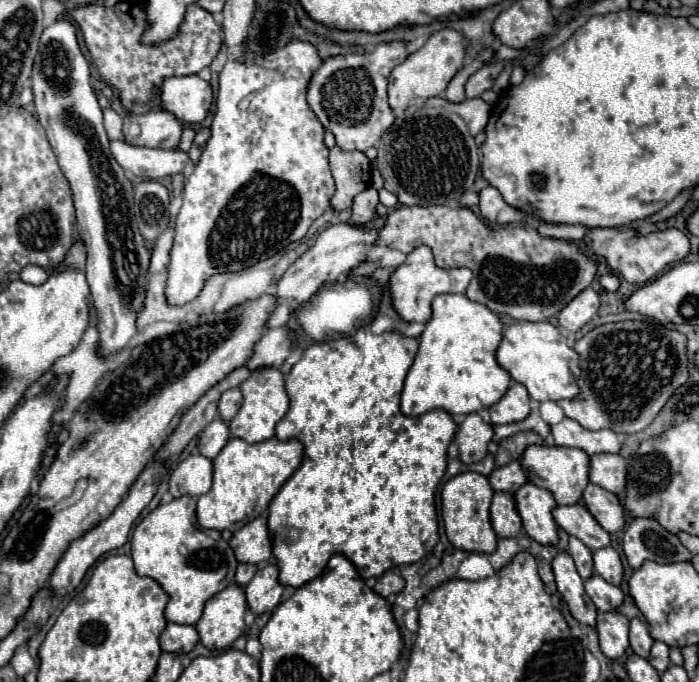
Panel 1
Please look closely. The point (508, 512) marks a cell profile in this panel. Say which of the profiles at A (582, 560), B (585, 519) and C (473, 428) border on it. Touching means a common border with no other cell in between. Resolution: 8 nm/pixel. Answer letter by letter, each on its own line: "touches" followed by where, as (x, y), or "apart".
A: apart
B: apart
C: apart

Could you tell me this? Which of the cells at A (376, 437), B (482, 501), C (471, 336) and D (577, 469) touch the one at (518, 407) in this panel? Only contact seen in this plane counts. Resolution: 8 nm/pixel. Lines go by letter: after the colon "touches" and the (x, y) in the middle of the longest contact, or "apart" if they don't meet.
A: apart
B: apart
C: touches (502, 395)
D: apart

